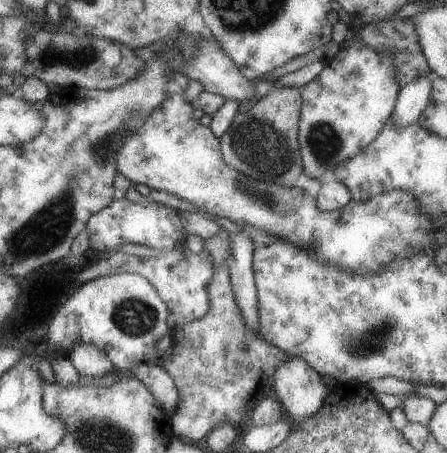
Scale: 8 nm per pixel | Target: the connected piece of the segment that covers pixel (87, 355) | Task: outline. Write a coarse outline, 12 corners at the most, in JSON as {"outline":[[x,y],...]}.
{"outline":[[75,343],[66,356],[81,376],[113,373],[109,357],[93,343]]}

